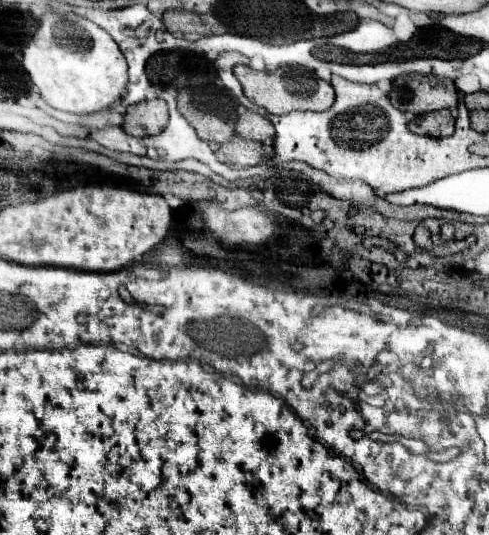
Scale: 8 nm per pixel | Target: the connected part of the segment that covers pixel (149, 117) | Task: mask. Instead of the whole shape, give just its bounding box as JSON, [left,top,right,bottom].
[122,99,168,137]

